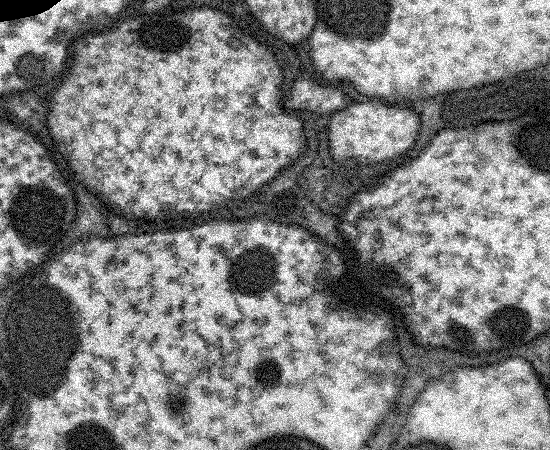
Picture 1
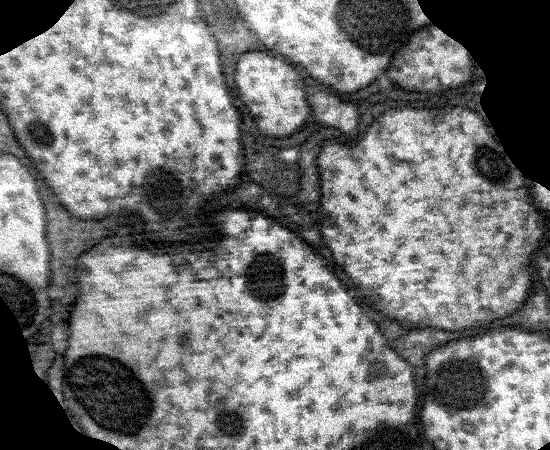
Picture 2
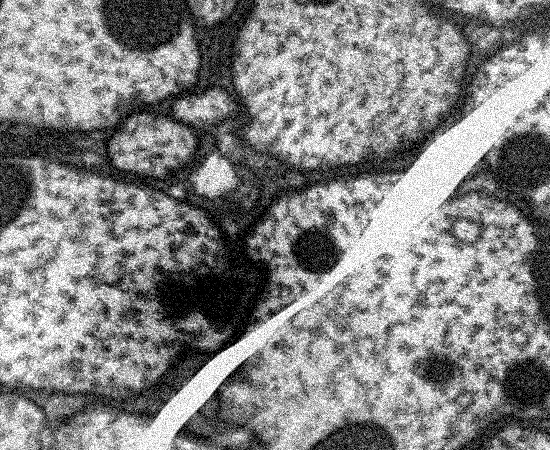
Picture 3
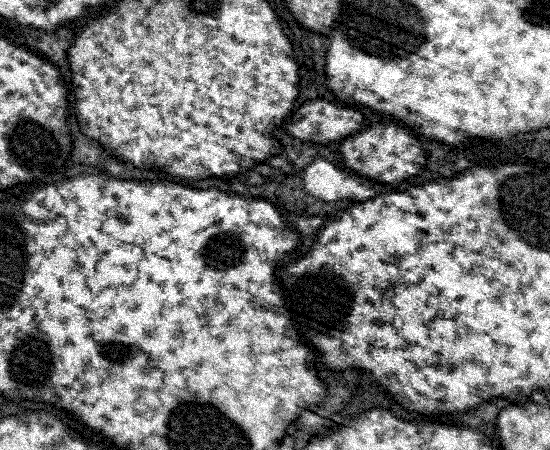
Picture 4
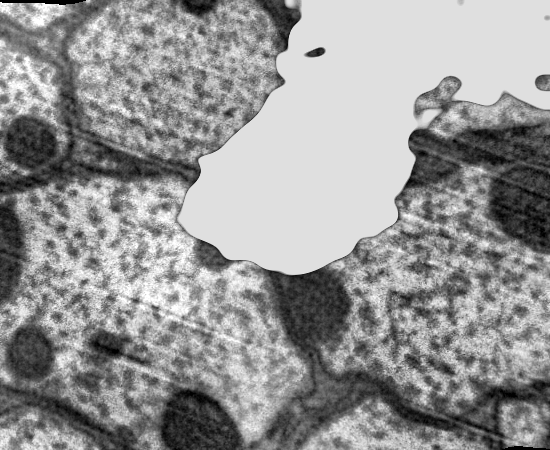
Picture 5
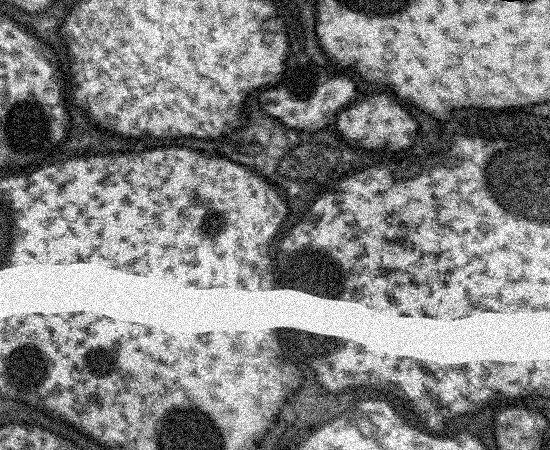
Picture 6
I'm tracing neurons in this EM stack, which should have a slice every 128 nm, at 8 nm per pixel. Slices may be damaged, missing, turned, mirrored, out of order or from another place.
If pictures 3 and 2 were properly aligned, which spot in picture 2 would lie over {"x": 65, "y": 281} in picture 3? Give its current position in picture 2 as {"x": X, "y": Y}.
{"x": 113, "y": 98}

